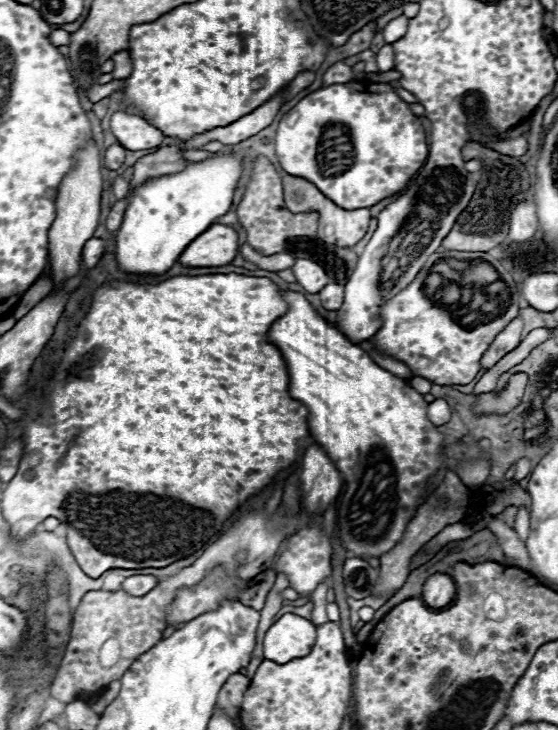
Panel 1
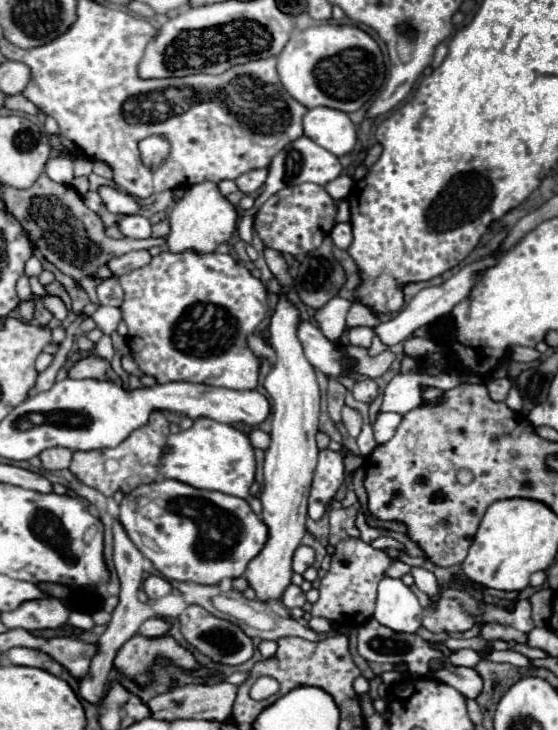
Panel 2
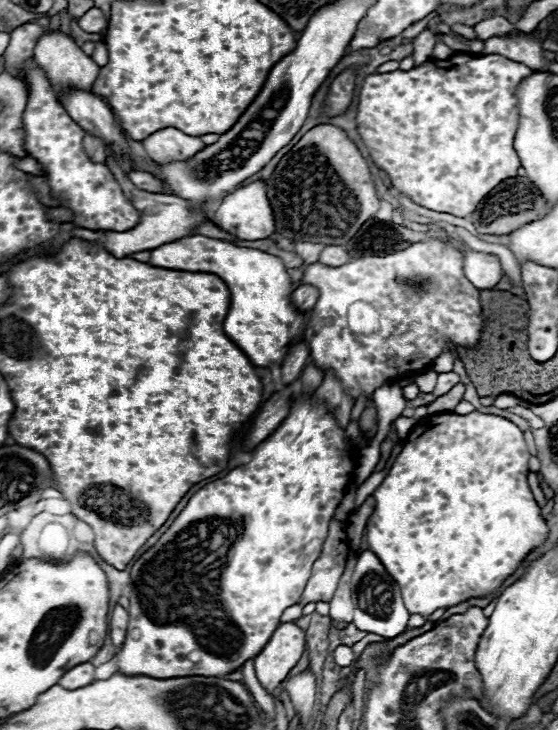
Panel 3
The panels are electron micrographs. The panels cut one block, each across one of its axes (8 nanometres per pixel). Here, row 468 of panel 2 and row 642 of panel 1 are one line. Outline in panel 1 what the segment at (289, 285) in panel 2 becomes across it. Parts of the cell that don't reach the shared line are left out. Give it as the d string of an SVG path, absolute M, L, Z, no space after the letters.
M284 614L278 618L264 638L264 658L286 664L294 658L306 656L316 638L316 626L296 614Z

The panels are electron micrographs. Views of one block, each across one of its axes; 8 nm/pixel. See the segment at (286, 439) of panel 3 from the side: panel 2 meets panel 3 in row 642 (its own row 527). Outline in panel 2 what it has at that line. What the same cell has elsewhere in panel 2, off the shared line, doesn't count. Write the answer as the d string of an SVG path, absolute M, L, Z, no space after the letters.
M158 480L128 492L120 502L118 520L124 526L128 538L160 570L160 574L178 582L218 584L224 578L238 578L268 540L268 528L250 510L246 500L226 496L222 492L202 492L176 480Z

